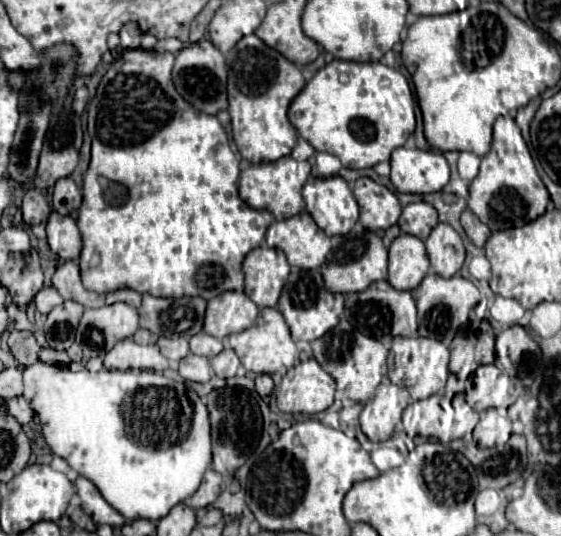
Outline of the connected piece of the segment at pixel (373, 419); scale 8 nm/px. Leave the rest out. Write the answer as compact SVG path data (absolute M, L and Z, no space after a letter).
M384 381L374 399L370 399L360 413L360 427L370 441L386 441L392 437L402 411L410 403L406 387Z

